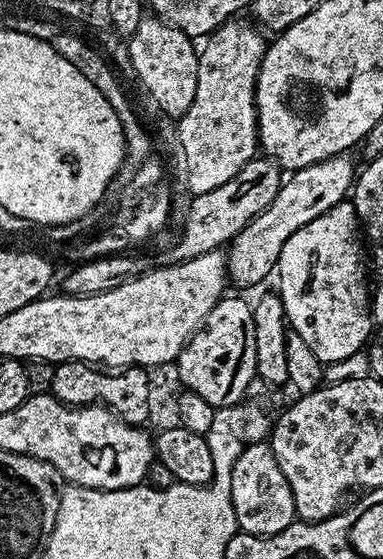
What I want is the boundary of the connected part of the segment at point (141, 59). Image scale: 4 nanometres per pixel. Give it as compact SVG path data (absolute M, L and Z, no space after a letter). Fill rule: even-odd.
M145 18L126 44L132 70L139 75L152 102L164 112L162 115L167 118L183 116L193 102L193 94L197 94L199 52L191 45L194 44L192 37L161 19Z

